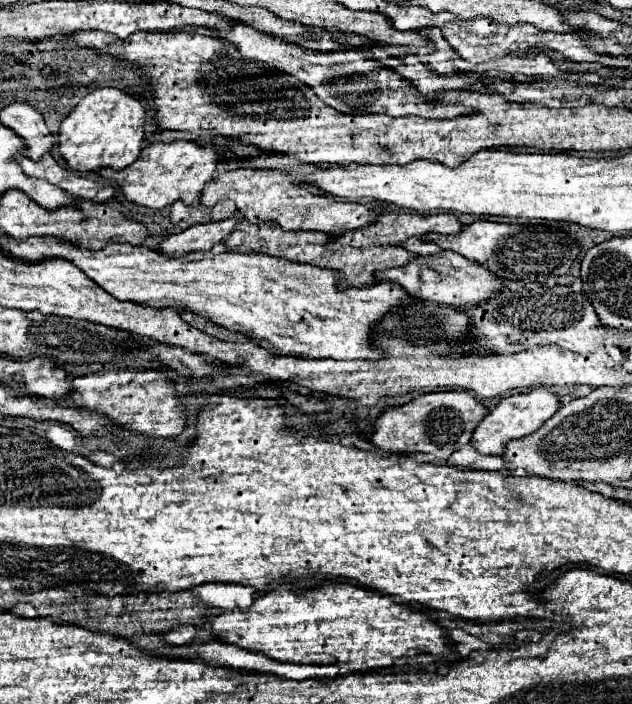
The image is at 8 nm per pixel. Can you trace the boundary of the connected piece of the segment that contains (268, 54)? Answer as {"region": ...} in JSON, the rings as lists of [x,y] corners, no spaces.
{"region":[[[244,24],[234,26],[230,32],[218,34],[218,36],[220,36],[222,40],[232,42],[232,44],[234,44],[234,46],[236,46],[236,48],[242,52],[242,56],[244,56],[244,58],[263,61],[269,66],[272,66],[272,68],[276,68],[280,72],[292,75],[311,88],[313,88],[317,83],[328,81],[324,80],[323,74],[321,75],[321,72],[317,68],[324,65],[309,62],[309,57],[315,51],[303,49],[295,44],[288,44],[279,38],[272,39],[266,34],[260,34],[260,32],[252,28],[252,26],[244,26]]]}

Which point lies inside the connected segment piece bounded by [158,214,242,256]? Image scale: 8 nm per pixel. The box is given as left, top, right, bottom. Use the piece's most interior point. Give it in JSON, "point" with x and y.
{"point":[204,236]}

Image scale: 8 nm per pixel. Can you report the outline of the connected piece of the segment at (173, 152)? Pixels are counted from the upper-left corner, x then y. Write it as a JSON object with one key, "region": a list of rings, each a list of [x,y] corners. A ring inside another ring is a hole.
{"region":[[[176,140],[170,144],[166,144],[166,142],[148,144],[134,164],[122,168],[122,170],[102,168],[98,174],[114,180],[130,202],[136,202],[136,204],[142,204],[148,208],[164,208],[176,200],[182,200],[184,204],[192,206],[192,204],[200,202],[204,184],[214,178],[216,164],[218,164],[216,148],[212,144],[202,146],[198,142]]]}

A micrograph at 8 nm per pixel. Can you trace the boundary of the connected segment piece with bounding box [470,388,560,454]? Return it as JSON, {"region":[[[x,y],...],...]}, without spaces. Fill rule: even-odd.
{"region":[[[534,388],[526,394],[516,394],[516,396],[506,396],[502,398],[484,418],[482,422],[476,426],[476,430],[472,432],[472,446],[480,452],[480,454],[502,454],[506,444],[514,438],[522,438],[532,434],[534,430],[538,430],[556,410],[560,408],[560,402],[556,398],[556,394],[552,394],[548,388]]]}

